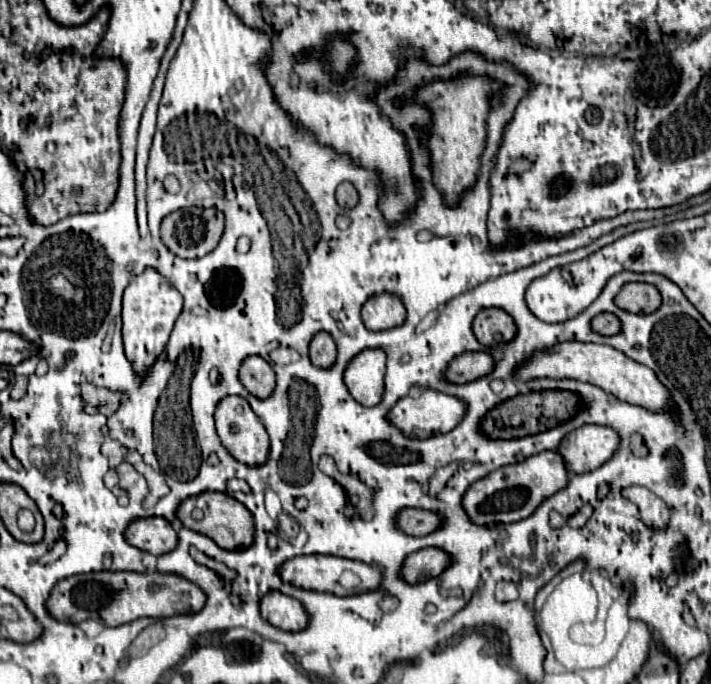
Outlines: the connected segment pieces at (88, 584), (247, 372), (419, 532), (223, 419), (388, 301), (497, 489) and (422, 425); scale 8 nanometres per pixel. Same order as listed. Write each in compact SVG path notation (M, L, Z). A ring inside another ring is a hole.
M89 572L77 574L61 580L47 602L49 612L57 620L83 622L85 618L99 620L105 626L121 626L137 618L169 618L175 614L173 602L191 602L195 612L205 606L205 592L191 580L179 574L161 574L161 572Z
M249 356L239 370L239 378L255 398L269 398L275 390L275 372L261 356Z
M405 508L397 516L397 524L405 534L411 536L427 536L441 528L443 516L439 512L431 510L415 510L415 508Z
M241 396L223 398L215 412L215 424L217 424L217 434L221 438L221 444L227 448L227 452L235 460L239 460L241 464L247 464L247 466L261 466L263 462L267 462L269 436L267 436L265 426L255 416L255 412L251 410L247 400L243 400Z
M387 292L367 300L361 314L369 330L389 330L389 328L401 326L407 316L403 302L397 296Z
M545 450L523 462L497 468L489 476L477 480L465 494L463 506L475 524L495 524L495 522L517 522L535 512L535 508L551 494L565 488L569 482L569 472L561 454L555 450Z
M429 388L429 390L423 390L417 398L413 396L401 398L395 404L395 408L389 412L389 420L409 438L429 438L433 434L445 434L453 430L463 420L465 412L467 412L467 406L461 398Z

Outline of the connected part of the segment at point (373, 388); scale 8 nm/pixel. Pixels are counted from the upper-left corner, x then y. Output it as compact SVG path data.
M363 350L357 354L345 370L345 384L351 396L363 406L377 406L383 398L385 376L385 352Z

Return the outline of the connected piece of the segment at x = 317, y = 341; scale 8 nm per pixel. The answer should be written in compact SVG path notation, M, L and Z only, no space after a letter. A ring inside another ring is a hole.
M319 332L311 340L309 356L317 368L331 368L335 364L335 358L337 358L337 348L335 348L333 338L327 332Z

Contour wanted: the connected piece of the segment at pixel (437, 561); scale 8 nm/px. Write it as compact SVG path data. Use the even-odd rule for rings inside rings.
M423 548L407 556L401 574L409 584L419 584L439 576L447 566L449 566L447 552L443 552L441 548Z

